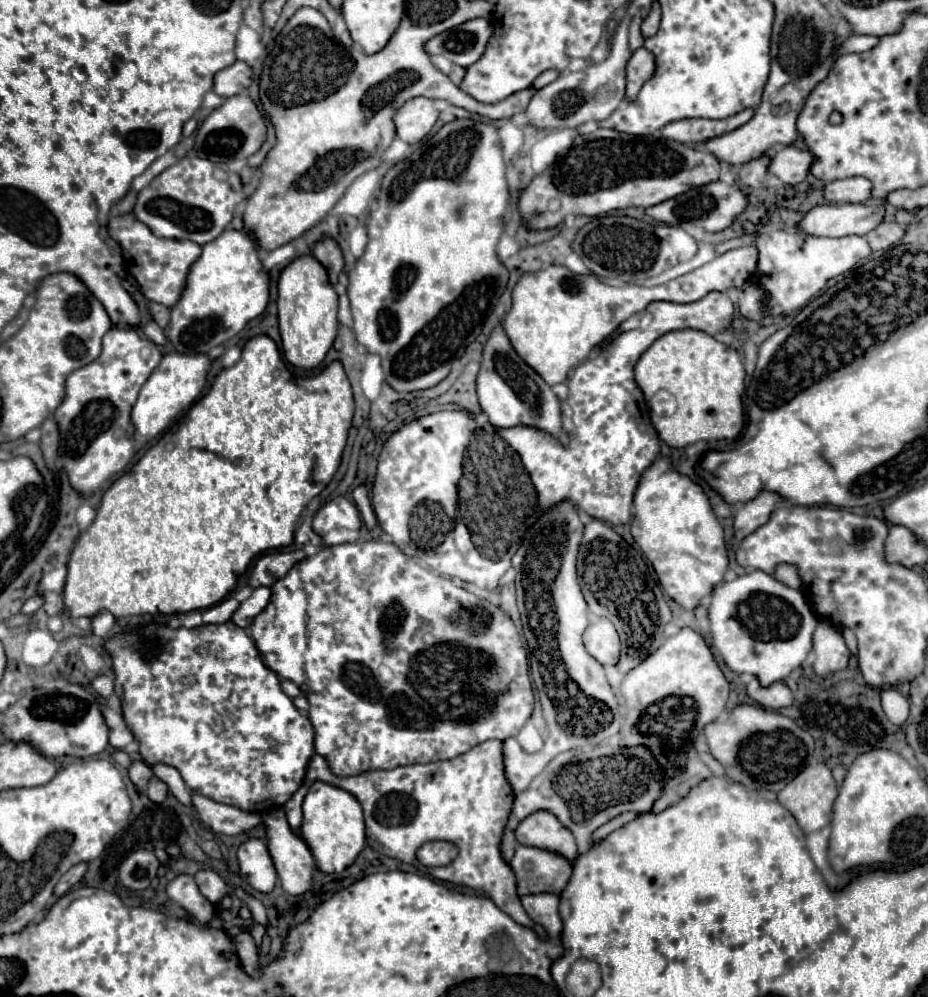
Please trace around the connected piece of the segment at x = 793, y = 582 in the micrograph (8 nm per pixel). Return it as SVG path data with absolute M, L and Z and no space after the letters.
M779 565L775 569L775 579L789 585L791 589L801 589L801 577L799 577L795 565Z

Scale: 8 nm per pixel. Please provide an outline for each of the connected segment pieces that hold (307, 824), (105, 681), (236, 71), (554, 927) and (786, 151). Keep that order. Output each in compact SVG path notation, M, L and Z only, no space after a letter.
M321 781L313 783L303 799L301 837L311 849L313 859L323 873L329 875L341 873L343 869L353 865L353 861L365 847L365 823L363 823L363 811L359 801L343 789L331 787Z
M99 675L95 681L93 681L93 691L99 693L101 697L111 697L113 695L113 679L109 679L107 675Z
M235 61L233 65L215 73L213 91L221 97L233 97L245 93L251 85L251 67L243 61Z
M537 893L537 895L525 895L521 897L521 903L525 907L525 911L529 913L529 917L543 925L545 931L549 933L549 937L559 939L561 931L563 931L563 923L559 917L559 897L553 893Z
M781 147L771 157L767 171L779 177L783 183L797 185L807 177L811 163L813 163L813 155L809 151L801 151L795 147Z

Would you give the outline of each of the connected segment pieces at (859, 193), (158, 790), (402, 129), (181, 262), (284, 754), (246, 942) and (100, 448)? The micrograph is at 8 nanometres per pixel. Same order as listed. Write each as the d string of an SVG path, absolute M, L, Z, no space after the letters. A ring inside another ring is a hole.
M847 177L825 183L823 197L829 203L865 203L871 197L871 181L865 177Z
M151 777L149 781L149 789L147 789L147 797L153 803L163 803L167 797L167 785L163 781L159 781L157 777Z
M413 97L397 109L393 117L395 133L405 143L419 143L433 129L437 117L439 111L433 107L431 99Z
M133 213L115 215L115 217L111 215L107 221L107 231L109 231L111 239L115 239L121 245L127 271L137 281L139 291L149 301L161 303L165 307L173 307L181 297L189 267L201 255L201 247L193 241L187 241L187 239L177 241L177 239L155 237L151 233L151 229L147 229L147 225L143 225Z
M227 621L221 625L201 625L201 627L193 627L193 629L187 629L187 627L171 629L163 623L147 623L147 625L141 625L133 631L117 633L111 639L107 639L105 651L109 653L109 657L113 661L115 693L121 699L123 719L125 719L127 727L131 729L131 733L137 737L139 755L149 767L155 763L171 765L181 773L185 785L191 791L201 793L205 797L211 797L213 801L219 801L225 805L235 805L243 811L253 811L253 813L265 813L273 807L281 807L299 789L299 785L303 783L303 777L305 777L305 767L313 755L313 751L311 751L313 749L313 735L315 735L313 725L305 715L301 715L295 709L293 701L281 691L279 677L263 663L251 637L241 627L235 627L233 621Z
M241 931L235 937L235 945L237 945L237 955L241 959L241 965L247 973L253 973L257 969L257 959L259 959L259 949L251 937L249 931Z
M111 327L103 337L101 355L69 375L67 397L59 409L55 409L53 419L59 425L63 469L79 497L91 497L109 477L121 473L129 465L135 451L129 415L141 385L159 361L161 353L153 341L141 339L135 329Z

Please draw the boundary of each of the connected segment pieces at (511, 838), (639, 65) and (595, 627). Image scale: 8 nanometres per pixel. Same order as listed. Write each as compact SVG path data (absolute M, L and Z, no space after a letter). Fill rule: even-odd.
M505 829L503 841L501 841L501 853L503 853L503 859L505 859L505 861L511 861L513 853L515 853L515 847L517 847L515 833L513 833L511 829Z
M645 47L637 49L627 65L627 101L635 99L641 85L655 73L655 57Z
M599 619L585 629L583 635L585 649L601 663L601 665L615 665L619 659L619 635L615 625L607 619Z

